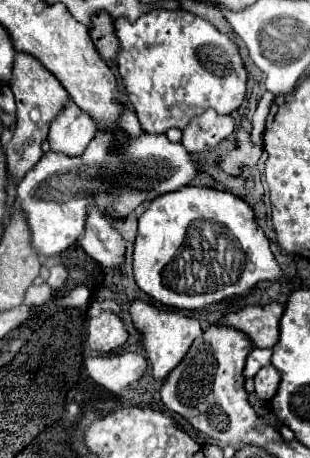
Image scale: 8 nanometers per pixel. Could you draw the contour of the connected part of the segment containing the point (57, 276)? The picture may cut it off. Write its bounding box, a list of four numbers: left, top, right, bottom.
[47,263,67,291]

